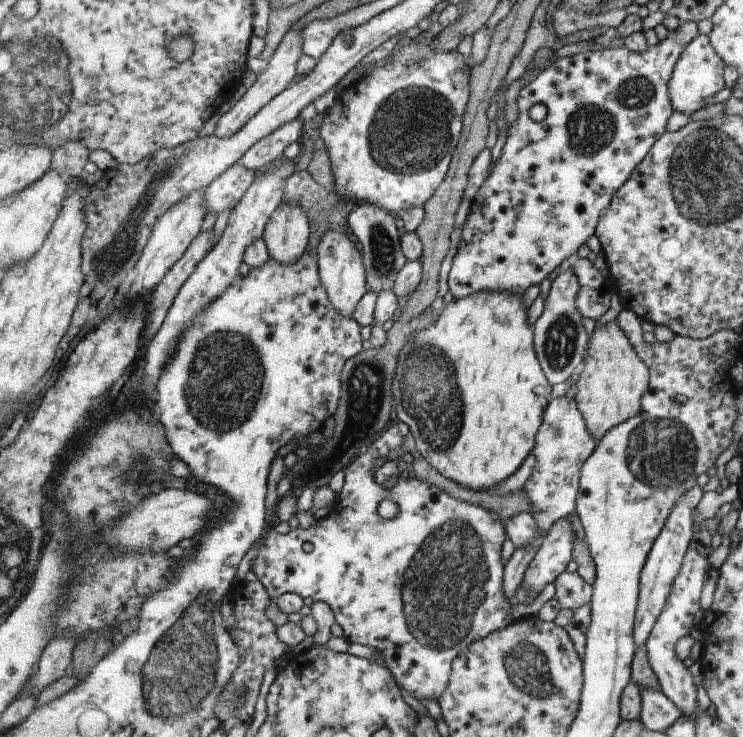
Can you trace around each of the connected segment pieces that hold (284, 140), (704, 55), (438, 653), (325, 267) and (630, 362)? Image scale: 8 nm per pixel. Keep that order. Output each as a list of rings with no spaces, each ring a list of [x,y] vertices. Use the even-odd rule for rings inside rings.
[[[297,117],[291,122],[287,122],[279,129],[263,137],[255,146],[249,149],[249,152],[240,159],[247,168],[261,170],[264,165],[268,165],[271,161],[281,157],[285,148],[291,142],[299,142],[304,133],[303,118]]]
[[[699,35],[688,48],[684,50],[677,61],[672,80],[669,83],[669,94],[674,104],[674,110],[683,111],[688,117],[693,116],[705,102],[705,98],[715,96],[725,88],[725,61],[712,45],[708,35]]]
[[[401,420],[391,426],[384,434],[375,441],[370,449],[359,455],[353,461],[351,466],[346,468],[344,485],[339,495],[336,496],[336,503],[333,504],[333,510],[329,516],[317,521],[315,525],[308,529],[292,529],[286,535],[275,532],[272,528],[264,538],[259,549],[257,558],[253,560],[252,570],[257,578],[265,585],[268,593],[273,599],[278,599],[285,593],[296,592],[307,598],[310,596],[315,601],[325,601],[333,607],[336,622],[343,628],[345,639],[348,643],[358,643],[375,648],[382,655],[388,669],[393,673],[398,684],[420,700],[421,698],[435,698],[439,701],[440,696],[448,689],[448,684],[452,673],[452,662],[460,656],[463,650],[467,649],[473,641],[488,637],[492,632],[501,630],[509,626],[511,620],[511,602],[504,592],[504,568],[503,558],[501,558],[501,550],[503,544],[507,540],[508,531],[505,522],[496,510],[488,509],[479,503],[470,503],[466,500],[459,500],[451,496],[439,486],[432,485],[428,482],[421,481],[415,475],[411,477],[402,477],[393,488],[385,490],[383,486],[379,486],[374,479],[374,472],[371,468],[375,468],[377,460],[393,460],[397,454],[399,445],[403,442],[403,438],[410,432],[410,426]],[[389,498],[397,507],[399,512],[392,519],[385,519],[379,514],[379,504]]]
[[[333,227],[325,234],[324,240],[318,246],[317,253],[320,275],[331,302],[342,315],[353,317],[357,305],[369,291],[368,272],[360,244],[355,240],[351,230],[348,232],[347,229],[341,227]]]
[[[617,319],[605,325],[597,324],[592,332],[588,344],[588,354],[579,371],[575,399],[581,412],[585,415],[590,433],[600,441],[609,430],[615,428],[629,418],[637,416],[642,409],[642,398],[650,387],[650,368],[634,349],[632,342],[625,331],[619,326]]]

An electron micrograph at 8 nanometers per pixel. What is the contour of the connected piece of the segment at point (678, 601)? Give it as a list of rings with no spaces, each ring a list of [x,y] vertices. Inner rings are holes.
[[[689,549],[684,556],[684,563],[680,573],[674,580],[674,585],[669,595],[669,600],[662,610],[661,616],[646,642],[648,657],[651,666],[660,680],[659,688],[683,711],[685,717],[693,717],[698,712],[698,685],[688,666],[683,664],[676,651],[676,644],[691,634],[697,627],[695,614],[701,609],[701,592],[707,580],[709,560],[699,551]]]

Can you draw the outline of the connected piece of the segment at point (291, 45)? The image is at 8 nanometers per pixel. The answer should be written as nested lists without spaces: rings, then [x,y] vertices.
[[[291,29],[285,34],[273,56],[269,59],[266,69],[257,75],[257,80],[246,90],[246,93],[226,113],[220,116],[213,135],[221,138],[236,135],[264,106],[267,106],[278,94],[287,89],[291,80],[297,76],[297,62],[304,54],[303,43],[303,29]]]

